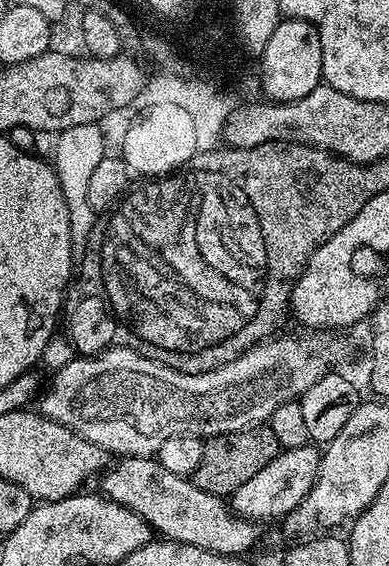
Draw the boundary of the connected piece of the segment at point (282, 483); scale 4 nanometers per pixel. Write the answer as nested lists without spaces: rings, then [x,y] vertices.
[[[310,443],[294,449],[282,449],[275,459],[271,459],[263,468],[239,491],[231,494],[231,508],[234,513],[245,517],[248,521],[266,523],[276,519],[284,519],[292,509],[297,509],[299,503],[311,491],[321,466],[322,450],[316,444]]]

